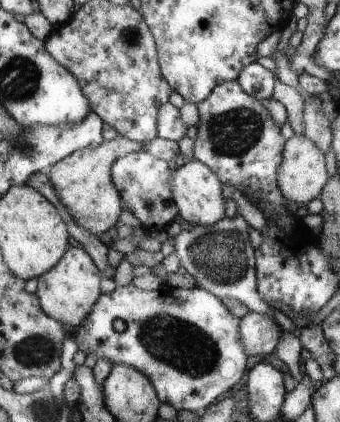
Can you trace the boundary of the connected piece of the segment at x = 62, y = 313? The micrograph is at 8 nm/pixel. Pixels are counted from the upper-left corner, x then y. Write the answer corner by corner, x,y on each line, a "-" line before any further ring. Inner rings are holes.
75,244
60,260
59,264
38,277
37,291
39,303
47,315
69,325
71,329
86,321
100,298
100,272
94,261
78,244

